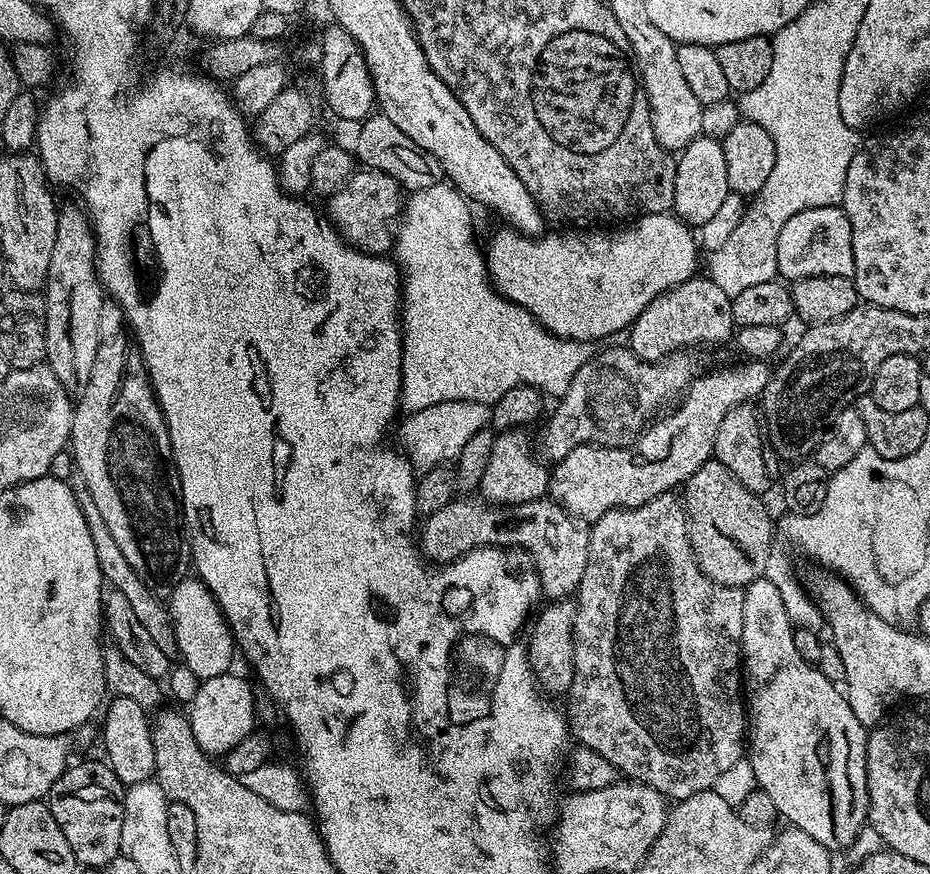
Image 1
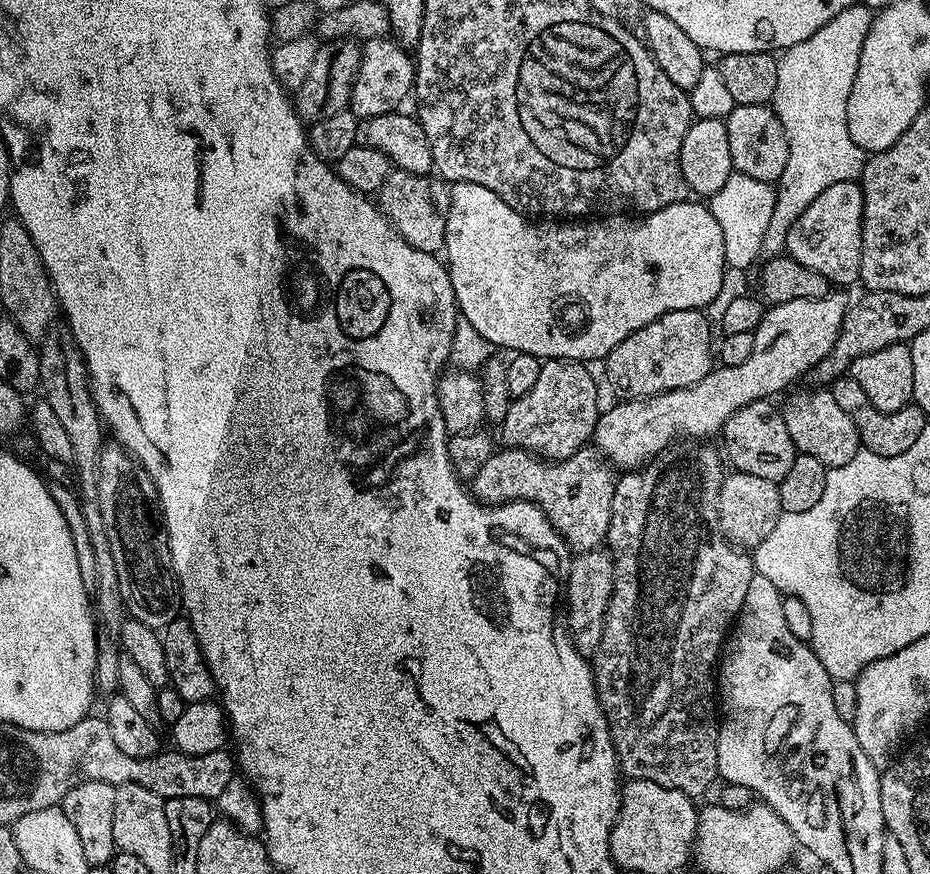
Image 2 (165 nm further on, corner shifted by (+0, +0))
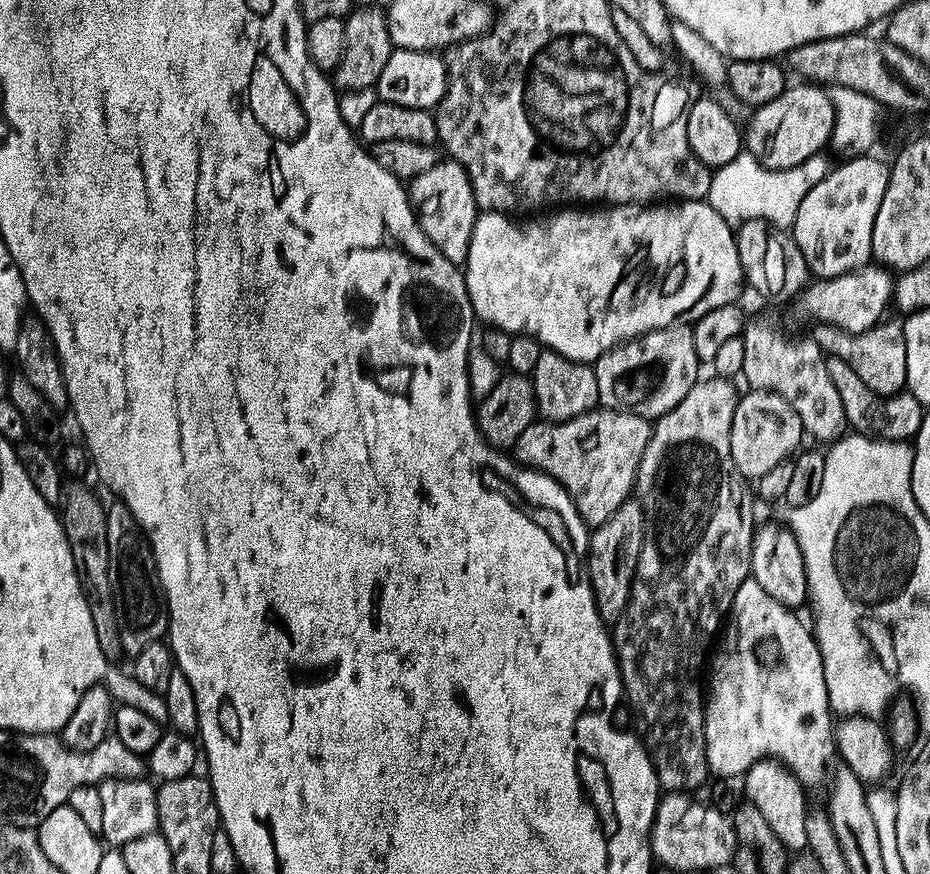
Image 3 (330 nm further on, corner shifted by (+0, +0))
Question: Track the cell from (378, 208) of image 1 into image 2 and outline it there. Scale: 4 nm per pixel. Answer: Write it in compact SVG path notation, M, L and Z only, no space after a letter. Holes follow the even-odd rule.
M393 170L382 182L378 193L378 207L384 217L396 227L397 234L410 246L423 252L443 253L446 238L446 218L450 214L450 188L443 179L429 174L419 176Z

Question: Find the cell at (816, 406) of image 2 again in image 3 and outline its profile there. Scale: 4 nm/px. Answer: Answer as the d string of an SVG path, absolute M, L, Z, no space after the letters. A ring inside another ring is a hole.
M756 316L747 321L742 333L746 351L742 362L742 380L748 383L749 389L761 388L767 392L776 392L802 418L802 426L809 437L823 442L835 442L845 435L848 428L846 410L842 410L842 398L838 398L838 390L834 382L830 382L830 370L826 370L826 353L807 335L787 336L780 329L780 324L772 316Z

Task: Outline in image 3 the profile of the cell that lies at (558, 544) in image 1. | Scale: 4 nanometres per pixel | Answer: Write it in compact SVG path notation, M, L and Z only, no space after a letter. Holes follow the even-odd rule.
M597 406L590 412L583 412L569 420L537 419L526 430L522 430L518 442L514 445L514 456L527 468L536 468L550 478L554 478L570 494L578 514L585 525L595 526L606 522L618 506L622 506L633 495L636 486L638 466L642 462L642 454L646 454L646 446L652 437L653 421L646 416L616 412L613 408Z

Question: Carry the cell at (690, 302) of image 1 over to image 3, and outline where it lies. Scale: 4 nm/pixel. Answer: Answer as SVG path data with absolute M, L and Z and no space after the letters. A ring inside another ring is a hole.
M684 322L671 324L668 328L656 327L645 336L628 340L617 348L609 348L606 354L595 357L594 367L598 378L598 398L603 407L649 418L659 418L674 410L674 406L678 406L678 402L682 402L682 398L690 394L690 390L702 376L702 365L698 354L694 352L692 330Z

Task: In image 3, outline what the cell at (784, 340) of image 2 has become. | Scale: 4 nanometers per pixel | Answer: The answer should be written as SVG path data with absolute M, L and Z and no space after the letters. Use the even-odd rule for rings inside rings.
M865 266L829 280L813 279L795 297L794 305L806 319L816 324L833 324L847 332L865 332L885 319L884 311L888 304L890 308L893 287L893 277L883 267Z

